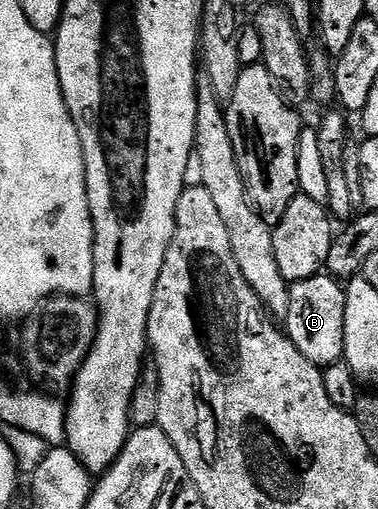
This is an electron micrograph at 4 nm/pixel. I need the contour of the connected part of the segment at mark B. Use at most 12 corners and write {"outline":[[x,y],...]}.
{"outline":[[292,282],[283,329],[311,364],[345,355],[345,291]]}

